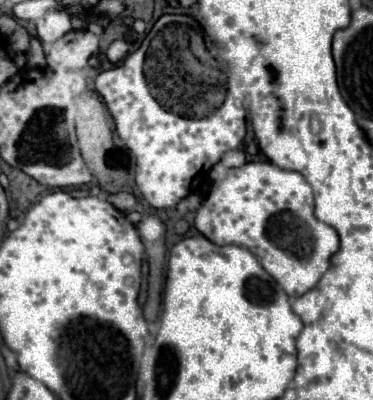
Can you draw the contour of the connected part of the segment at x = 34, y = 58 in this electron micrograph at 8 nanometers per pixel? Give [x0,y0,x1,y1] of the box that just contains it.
[25,37,46,69]

